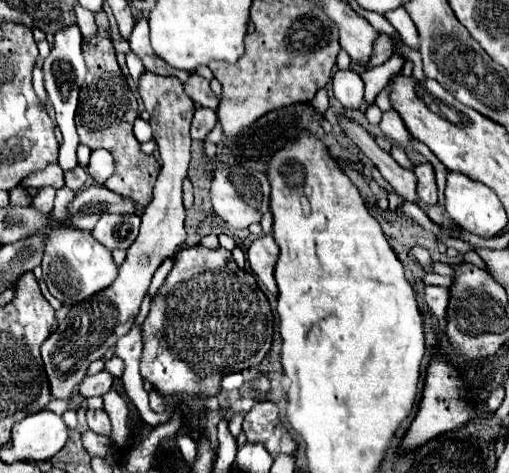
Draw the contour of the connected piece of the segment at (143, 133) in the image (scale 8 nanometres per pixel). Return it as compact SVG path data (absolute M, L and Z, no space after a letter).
M137 117L137 121L135 121L135 137L137 137L141 143L153 139L153 137L151 137L151 127L149 127L149 123L143 121L141 117Z

